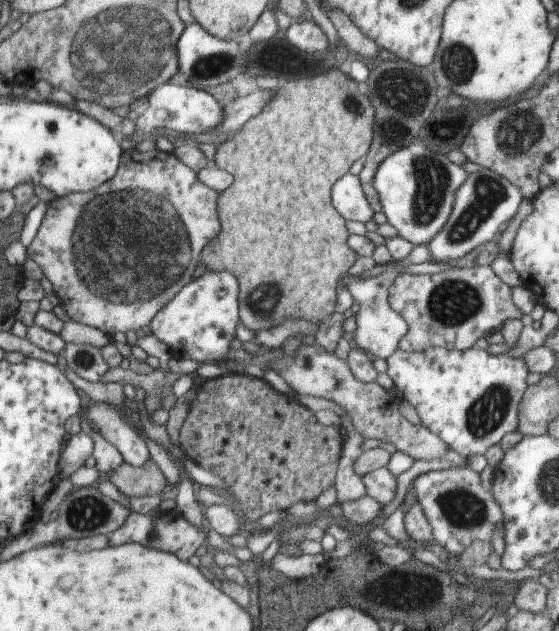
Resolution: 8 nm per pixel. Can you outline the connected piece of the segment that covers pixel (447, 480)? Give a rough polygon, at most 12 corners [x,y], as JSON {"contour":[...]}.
{"contour":[[469,467],[412,487],[433,542],[452,557],[504,536],[500,504]]}

